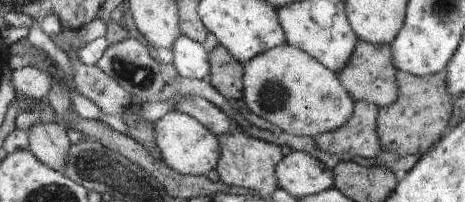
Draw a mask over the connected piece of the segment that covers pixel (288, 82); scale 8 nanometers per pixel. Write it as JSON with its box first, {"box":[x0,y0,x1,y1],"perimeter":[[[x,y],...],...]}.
{"box":[243,43,355,135],"perimeter":[[[285,43],[260,53],[244,63],[243,100],[257,117],[293,135],[317,135],[345,125],[355,109],[355,102],[338,78],[338,73],[323,67],[302,49]]]}

